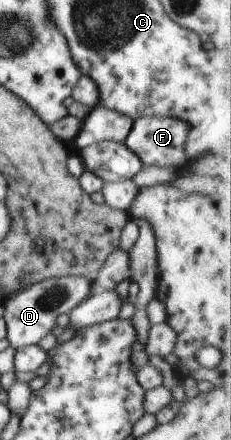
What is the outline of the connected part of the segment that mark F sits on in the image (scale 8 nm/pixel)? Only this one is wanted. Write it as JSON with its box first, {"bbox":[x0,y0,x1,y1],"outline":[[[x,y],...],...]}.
{"bbox":[125,117,190,169],"outline":[[[139,117],[134,121],[125,145],[133,153],[137,153],[137,156],[142,159],[143,166],[160,168],[171,166],[185,169],[189,160],[186,157],[184,146],[190,130],[189,123],[177,117]]]}

